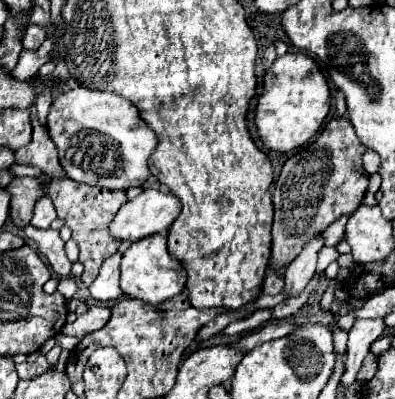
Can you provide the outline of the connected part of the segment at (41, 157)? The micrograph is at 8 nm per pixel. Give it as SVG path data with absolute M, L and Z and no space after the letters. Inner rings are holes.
M30 107L30 119L32 119L32 141L16 151L16 159L18 163L24 165L32 165L42 169L44 173L48 173L52 179L58 177L66 177L64 169L58 163L58 155L56 155L56 147L48 135L48 129L38 121L36 117L36 107Z

